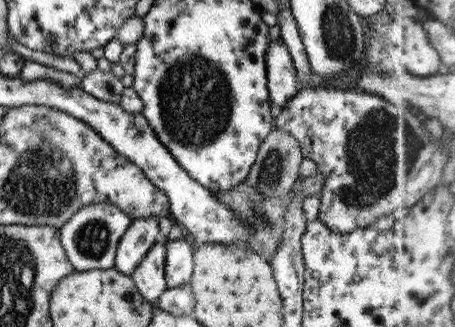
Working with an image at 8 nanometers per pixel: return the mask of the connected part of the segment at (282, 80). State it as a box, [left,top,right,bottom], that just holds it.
[266,36,297,112]

